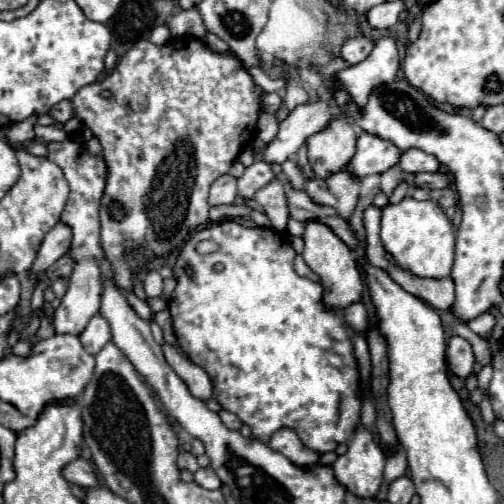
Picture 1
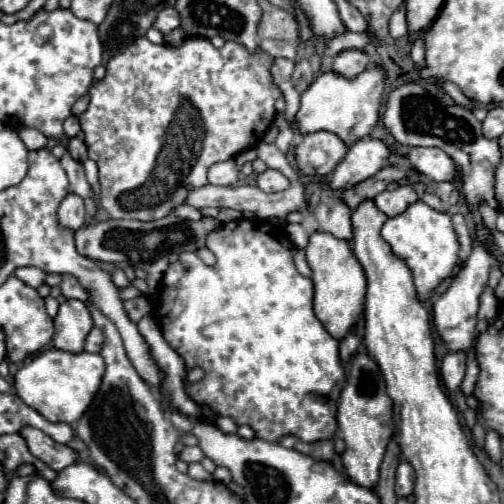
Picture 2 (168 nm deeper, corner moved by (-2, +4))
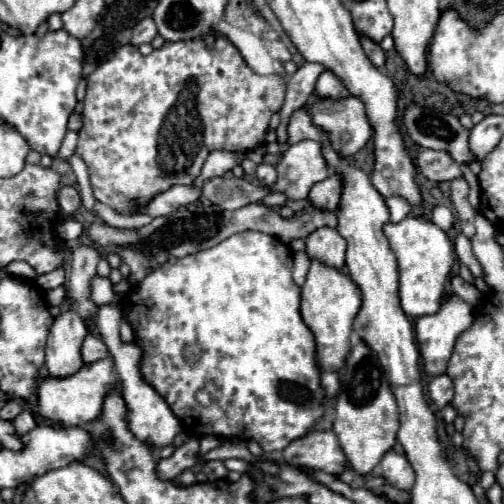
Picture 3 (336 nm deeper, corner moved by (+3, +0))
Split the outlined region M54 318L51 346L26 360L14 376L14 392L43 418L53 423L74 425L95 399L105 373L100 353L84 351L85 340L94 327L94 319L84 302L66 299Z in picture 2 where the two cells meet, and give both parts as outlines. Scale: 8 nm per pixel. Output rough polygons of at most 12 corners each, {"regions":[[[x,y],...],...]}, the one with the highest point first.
{"regions":[[[66,299],[54,318],[51,346],[84,352],[94,319],[84,302]],[[49,346],[14,392],[43,418],[74,425],[105,373],[100,353]]]}

